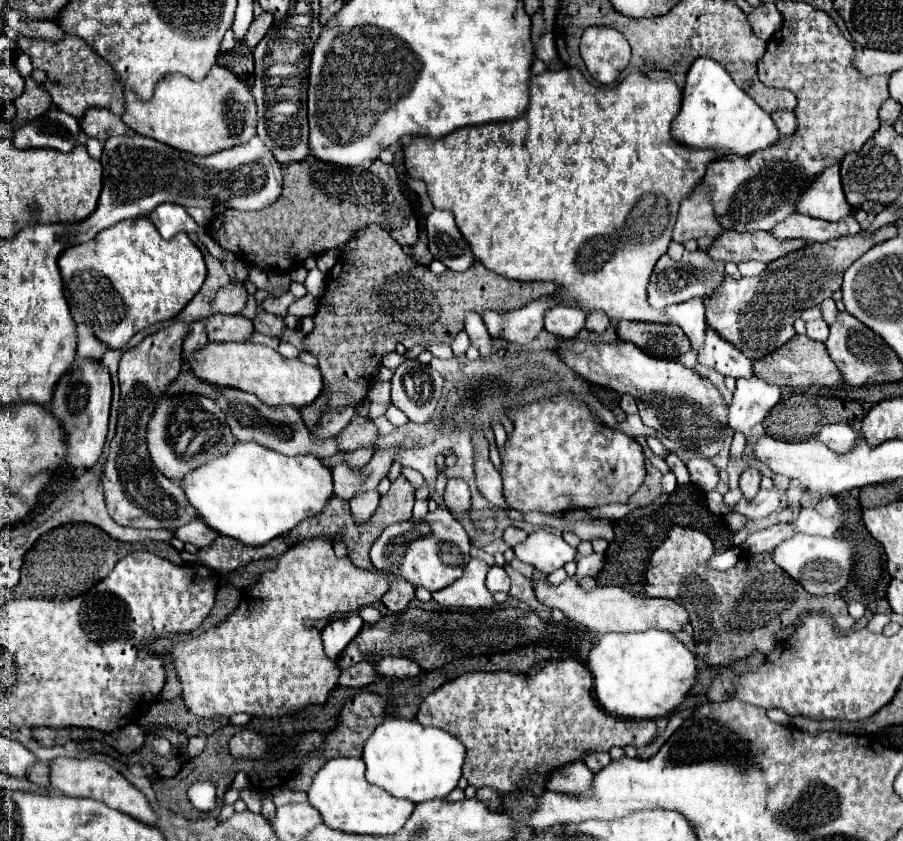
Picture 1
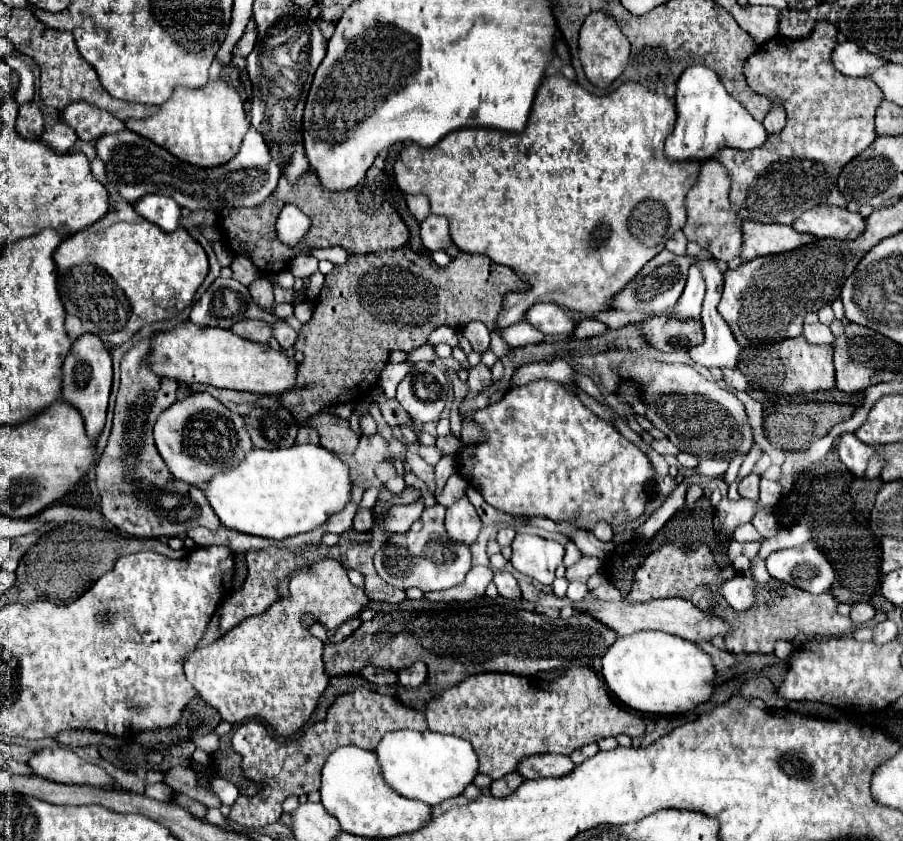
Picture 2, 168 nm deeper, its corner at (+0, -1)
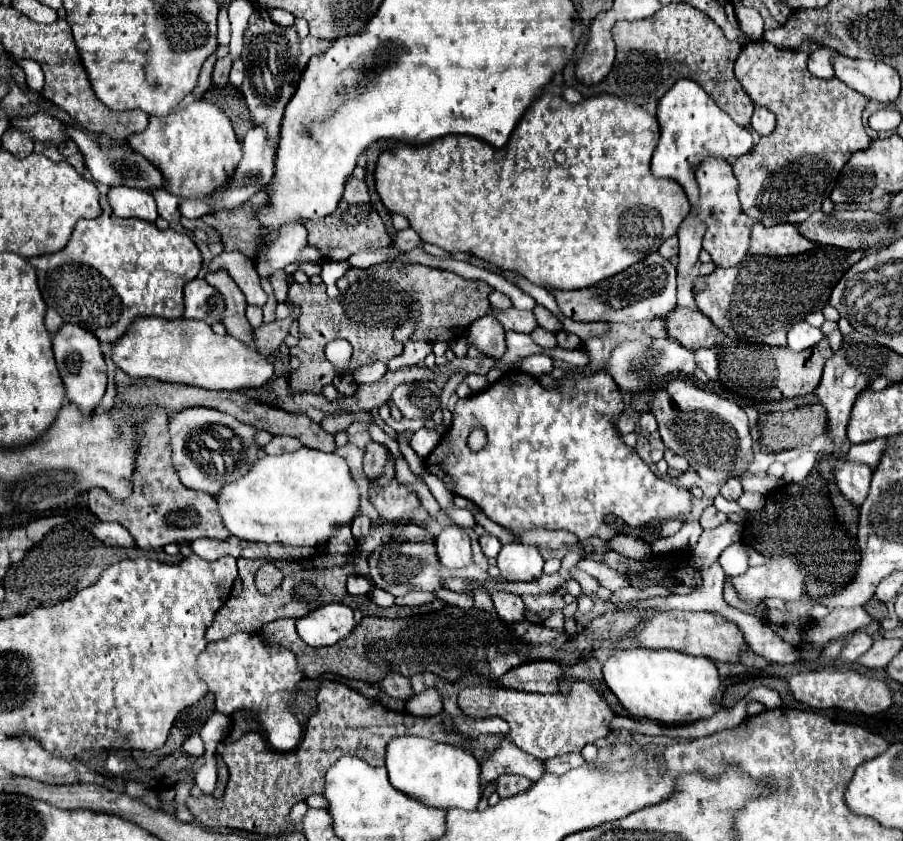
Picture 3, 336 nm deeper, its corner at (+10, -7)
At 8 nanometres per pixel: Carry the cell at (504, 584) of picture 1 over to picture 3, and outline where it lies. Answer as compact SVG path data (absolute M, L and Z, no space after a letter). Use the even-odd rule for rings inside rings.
M498 591L498 593L492 593L492 601L494 601L494 607L496 607L498 615L504 621L518 623L518 621L526 619L526 605L524 605L522 597Z

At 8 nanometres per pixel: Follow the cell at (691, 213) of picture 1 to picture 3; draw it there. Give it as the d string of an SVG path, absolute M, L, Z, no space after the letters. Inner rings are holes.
M704 159L696 167L696 181L700 185L700 211L698 217L706 223L704 249L712 255L712 261L718 267L738 265L740 259L748 253L750 247L750 231L758 223L750 219L740 205L738 199L738 181L732 171L732 163L728 159Z

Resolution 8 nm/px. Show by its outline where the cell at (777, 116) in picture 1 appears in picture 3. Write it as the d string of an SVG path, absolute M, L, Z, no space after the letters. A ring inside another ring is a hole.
M756 105L752 115L752 127L758 135L770 135L774 131L774 115L766 107Z

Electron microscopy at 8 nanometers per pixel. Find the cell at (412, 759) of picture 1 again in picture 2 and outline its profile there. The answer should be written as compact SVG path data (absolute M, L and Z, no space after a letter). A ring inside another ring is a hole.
M388 731L374 749L380 765L380 773L392 791L402 797L436 805L444 799L456 797L478 773L478 757L472 745L454 735L442 735L432 731Z

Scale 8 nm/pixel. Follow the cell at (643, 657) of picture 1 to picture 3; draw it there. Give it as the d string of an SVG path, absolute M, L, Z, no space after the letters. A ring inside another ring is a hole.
M626 649L604 663L604 681L618 701L634 715L660 723L694 723L712 717L722 709L722 681L716 663L706 657L692 657L670 649Z

